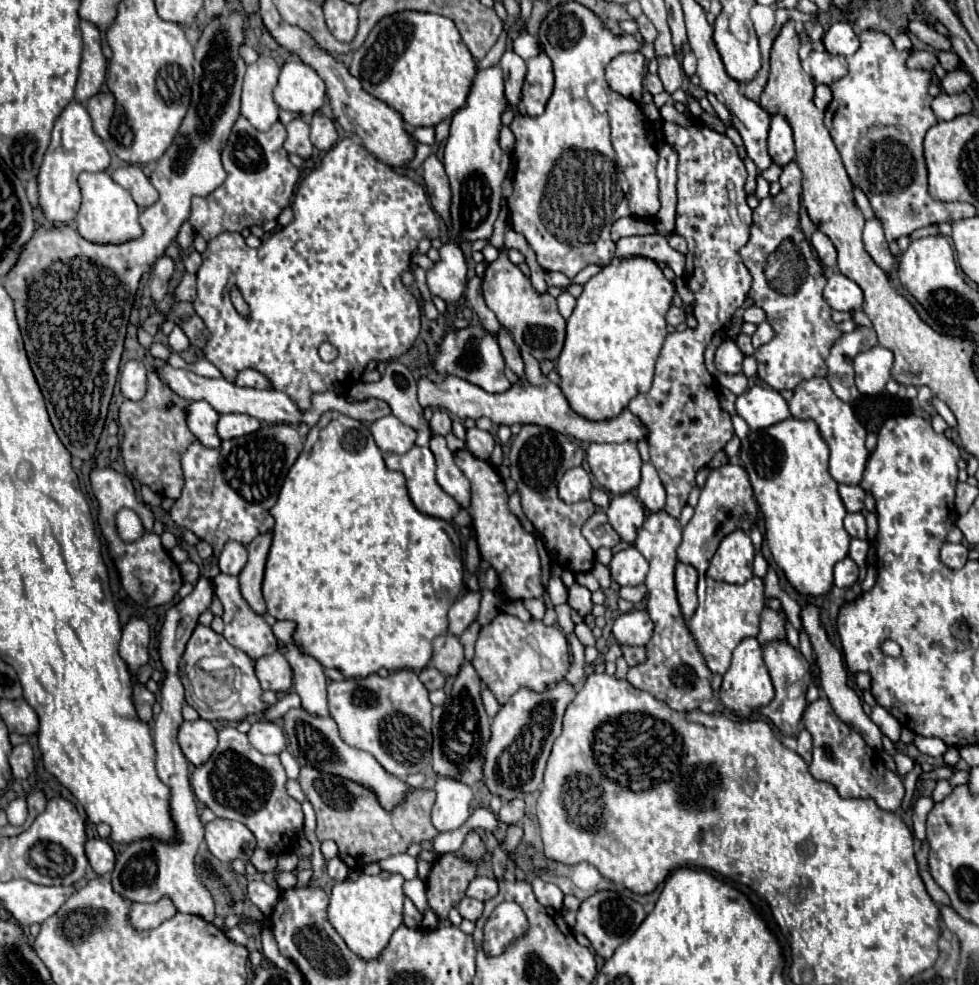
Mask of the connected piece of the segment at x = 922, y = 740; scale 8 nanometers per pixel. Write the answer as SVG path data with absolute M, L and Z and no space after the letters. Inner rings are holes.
M916 735L916 747L926 753L926 755L932 755L932 757L938 757L938 755L944 755L946 753L946 745L940 741L940 739L934 739L934 737L922 737L922 735Z

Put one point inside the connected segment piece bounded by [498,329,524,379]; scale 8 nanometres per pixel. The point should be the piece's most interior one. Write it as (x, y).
(511, 355)

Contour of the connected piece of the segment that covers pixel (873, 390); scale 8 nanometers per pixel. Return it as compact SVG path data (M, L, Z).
M880 345L854 357L856 387L862 395L880 395L886 389L892 369L892 353Z

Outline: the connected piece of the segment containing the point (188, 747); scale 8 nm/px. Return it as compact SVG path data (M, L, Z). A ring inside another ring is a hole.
M184 721L178 733L178 743L186 759L198 767L200 763L206 763L216 749L216 735L218 731L210 721Z

